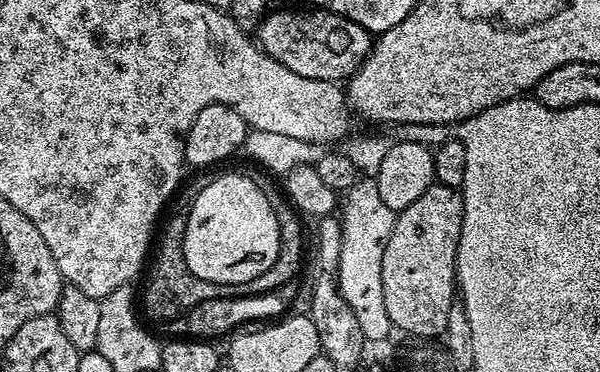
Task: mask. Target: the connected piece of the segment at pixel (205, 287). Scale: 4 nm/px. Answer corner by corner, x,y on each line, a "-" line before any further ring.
179,215
179,217
168,219
167,226
163,229
163,238
160,239
159,246
157,246
158,241
154,246
153,256
145,269
147,282
143,285
143,293
141,289
141,309
144,314
147,312
153,320
160,321
160,323
172,321
174,317
188,313
193,307
197,307
197,303
205,303
209,299
233,299
235,297
232,293
223,293
221,283
209,283
193,275
193,271
189,271
189,263
185,263
185,247
183,246
186,226
186,216

